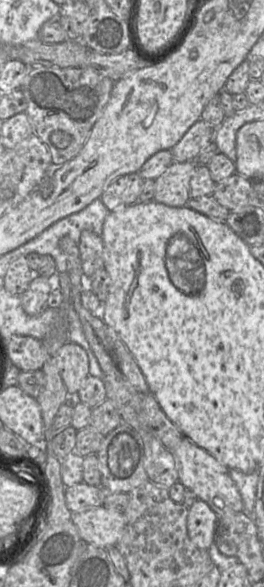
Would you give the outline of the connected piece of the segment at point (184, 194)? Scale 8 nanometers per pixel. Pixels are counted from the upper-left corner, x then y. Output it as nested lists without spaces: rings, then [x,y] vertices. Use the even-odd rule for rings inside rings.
[[[172,162],[155,181],[154,201],[169,207],[185,207],[190,199],[190,179],[195,162]]]

